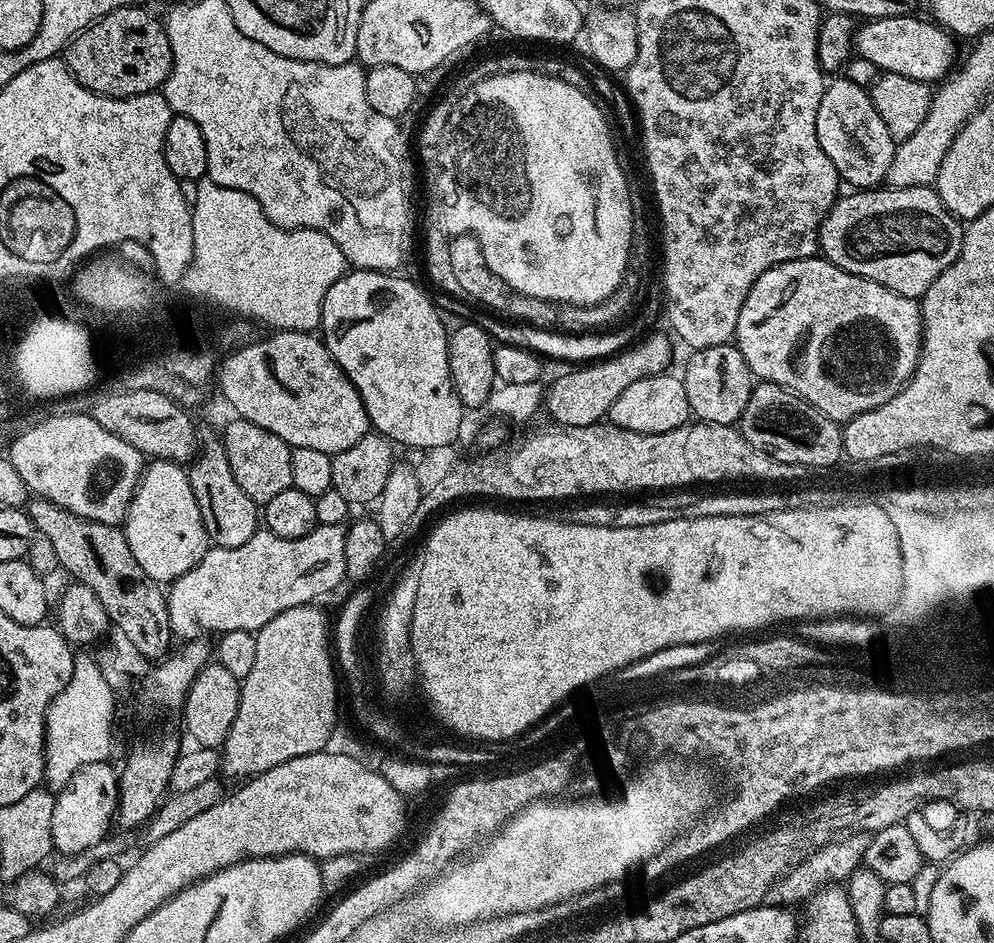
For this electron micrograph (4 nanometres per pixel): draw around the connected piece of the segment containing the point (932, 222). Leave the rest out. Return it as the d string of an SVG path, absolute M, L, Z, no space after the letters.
M884 186L879 190L852 190L849 193L849 196L841 195L837 199L836 203L833 204L826 214L824 221L820 223L819 251L822 253L823 259L829 260L831 264L846 270L850 274L858 274L862 278L870 278L874 282L878 282L903 296L922 298L926 294L926 290L930 290L934 278L938 278L938 274L942 274L942 270L946 270L946 266L950 266L958 258L958 254L962 250L962 242L964 241L965 225L957 220L955 216L951 216L948 213L942 198L936 193L935 187L932 186L926 188L922 186L914 186L913 188L890 188Z

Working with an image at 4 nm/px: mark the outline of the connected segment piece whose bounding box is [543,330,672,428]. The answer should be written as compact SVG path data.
M649 331L645 340L637 339L615 356L573 367L576 368L573 372L564 372L552 385L549 383L543 407L546 412L548 408L549 414L556 419L553 421L565 428L599 424L607 417L610 406L614 406L618 394L622 394L626 386L638 382L641 378L667 373L668 363L672 360L672 344L662 333L654 331Z

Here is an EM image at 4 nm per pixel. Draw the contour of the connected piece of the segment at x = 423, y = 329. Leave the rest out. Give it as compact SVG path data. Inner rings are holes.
M361 268L359 270L348 270L345 271L345 274L342 278L338 278L338 282L334 282L334 286L330 286L330 290L326 290L326 298L322 302L322 314L320 315L320 326L319 331L322 333L322 339L324 345L328 347L330 350L330 354L334 358L334 362L338 362L338 366L341 370L346 374L346 378L350 378L350 382L355 386L358 390L358 394L362 398L362 402L366 406L366 414L368 415L369 425L375 431L379 432L380 435L384 436L387 440L391 440L393 445L400 446L400 444L404 444L403 447L405 449L412 448L422 448L425 450L431 450L431 448L444 448L447 444L452 444L456 440L456 435L460 432L460 423L464 420L464 415L466 415L466 409L463 404L461 404L460 399L458 398L458 394L454 390L454 386L452 385L452 379L450 378L450 362L448 361L448 337L450 335L449 329L446 327L444 329L444 320L440 317L440 312L438 309L432 305L432 300L427 296L426 293L423 292L422 289L419 288L418 285L415 284L412 280L407 280L404 276L396 276L400 274L393 274L392 272L381 272L379 270L373 270L370 268Z

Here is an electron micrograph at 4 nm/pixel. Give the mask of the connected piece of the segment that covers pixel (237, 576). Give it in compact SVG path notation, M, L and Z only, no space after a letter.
M321 524L302 538L287 540L278 538L273 532L257 530L250 538L250 542L242 542L242 546L209 547L205 556L189 572L171 581L167 589L168 618L173 637L180 639L181 636L181 641L187 642L197 639L204 632L223 634L228 631L244 630L255 633L262 626L266 626L270 618L282 614L282 610L319 601L319 596L324 596L327 592L334 591L340 583L345 583L345 531L344 524L334 526Z

